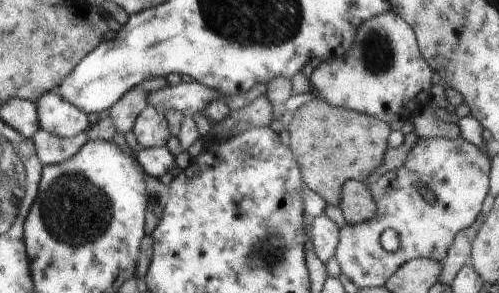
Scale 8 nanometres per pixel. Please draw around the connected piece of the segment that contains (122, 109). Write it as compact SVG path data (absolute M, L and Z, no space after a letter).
M137 87L126 94L118 103L110 108L107 115L115 125L117 133L128 133L134 129L134 124L138 116L142 114L147 107L146 92Z

